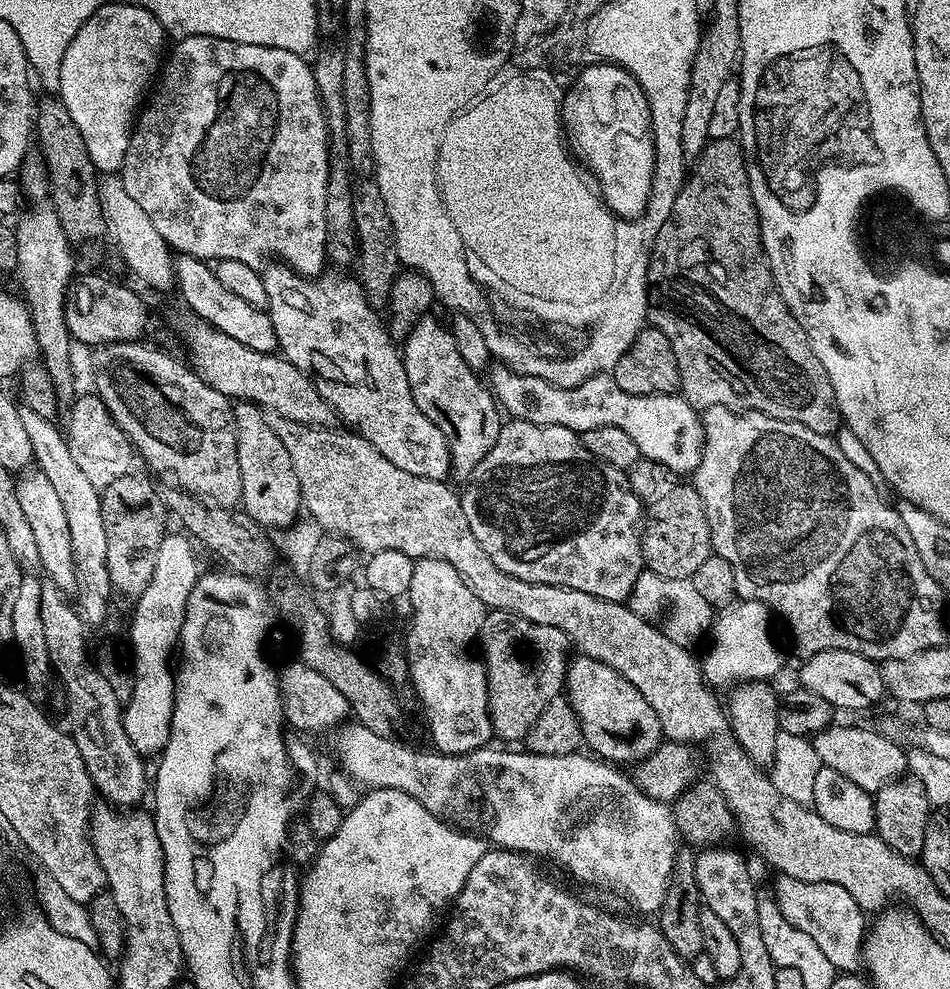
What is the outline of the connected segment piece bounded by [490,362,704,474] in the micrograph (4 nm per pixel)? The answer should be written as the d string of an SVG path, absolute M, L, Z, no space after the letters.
M497 362L491 365L491 372L490 391L509 417L535 424L566 426L577 434L598 426L617 426L634 438L643 459L658 462L669 473L690 474L700 465L704 426L697 409L681 395L627 394L608 374L594 375L573 388L560 388L542 377Z

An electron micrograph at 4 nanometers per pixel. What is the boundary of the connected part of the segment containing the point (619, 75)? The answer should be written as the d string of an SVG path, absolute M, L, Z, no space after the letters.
M592 62L592 65L582 69L577 74L576 81L574 80L575 76L567 85L560 105L562 135L566 144L575 145L580 156L595 168L597 176L601 179L600 186L604 184L604 191L608 193L608 200L611 201L612 207L616 208L619 219L635 221L646 210L656 161L652 141L652 109L648 106L646 94L627 69L613 62Z

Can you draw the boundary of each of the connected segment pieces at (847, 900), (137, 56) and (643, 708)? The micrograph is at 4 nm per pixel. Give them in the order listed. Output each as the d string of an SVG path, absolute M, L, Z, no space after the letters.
M791 879L789 885L790 896L784 894L778 900L779 915L814 938L822 954L838 972L857 973L862 966L863 942L866 938L866 914L860 904L848 890L834 883L806 883Z
M105 2L81 26L74 42L66 46L66 54L62 58L60 67L58 99L64 103L66 110L70 110L70 118L74 120L74 126L82 136L84 149L92 159L92 167L97 173L116 174L124 164L138 109L146 93L153 87L162 67L162 57L166 52L164 40L166 41L164 28L160 25L160 20L154 18L154 14L150 14L150 10L134 2L128 4Z
M583 654L568 661L568 675L564 678L566 699L580 719L580 728L589 748L597 757L619 765L635 765L652 755L662 744L662 731L654 706L638 694L636 687L618 670Z

